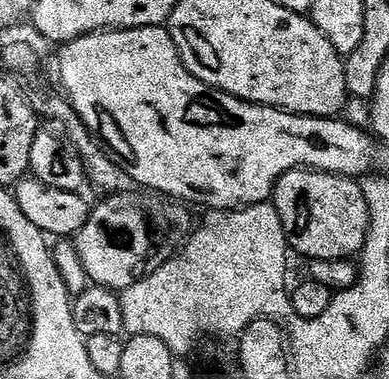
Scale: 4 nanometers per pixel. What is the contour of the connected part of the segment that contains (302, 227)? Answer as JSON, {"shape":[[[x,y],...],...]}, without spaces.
{"shape":[[[290,170],[276,184],[272,195],[272,204],[280,212],[284,224],[286,245],[291,251],[303,254],[306,260],[323,258],[324,260],[353,259],[361,255],[364,240],[368,236],[370,213],[368,200],[364,200],[361,185],[355,179],[346,178],[343,174],[324,174],[321,170]]]}

